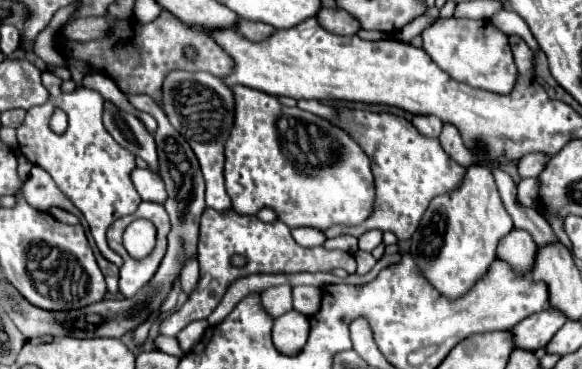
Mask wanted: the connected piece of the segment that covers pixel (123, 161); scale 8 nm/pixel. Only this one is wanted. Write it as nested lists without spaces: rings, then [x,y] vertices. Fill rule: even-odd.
[[[50,71],[42,73],[42,83],[50,91],[50,101],[44,105],[32,107],[26,113],[24,123],[16,129],[18,131],[18,147],[26,155],[26,159],[32,165],[38,165],[50,173],[50,177],[56,181],[58,189],[82,211],[90,225],[90,233],[100,249],[100,253],[122,267],[122,257],[114,253],[106,243],[106,229],[116,221],[118,217],[130,215],[140,205],[140,195],[130,179],[130,171],[134,165],[134,155],[130,151],[118,147],[118,143],[112,139],[112,135],[102,125],[102,111],[104,111],[104,99],[98,95],[98,91],[80,87],[72,93],[60,91],[60,79],[52,75]],[[54,107],[60,107],[68,115],[68,127],[62,135],[54,133],[50,129],[50,117]]]

